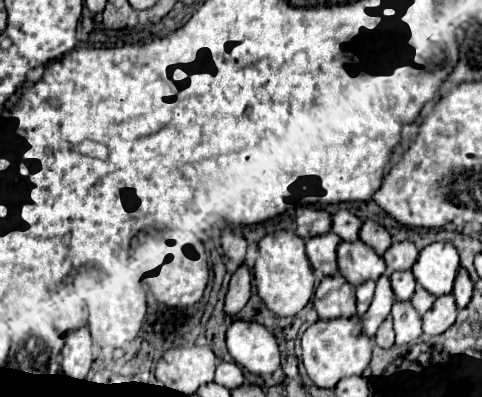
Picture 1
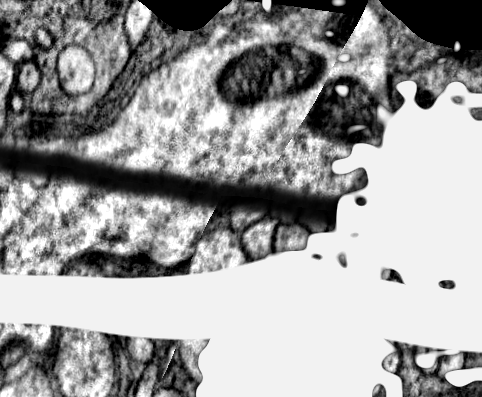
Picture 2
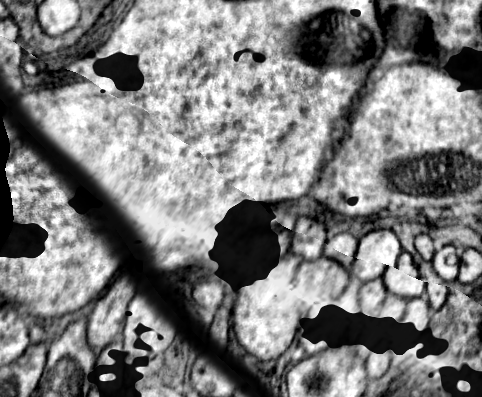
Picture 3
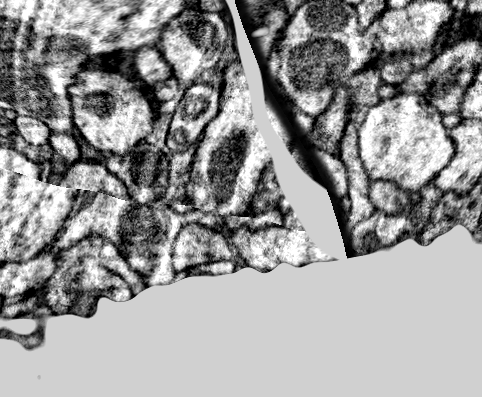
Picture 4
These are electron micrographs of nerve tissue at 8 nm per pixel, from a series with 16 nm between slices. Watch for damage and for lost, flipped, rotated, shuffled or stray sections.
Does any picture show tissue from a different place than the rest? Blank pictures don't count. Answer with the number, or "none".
4

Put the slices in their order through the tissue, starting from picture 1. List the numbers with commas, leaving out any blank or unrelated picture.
1, 3, 2

